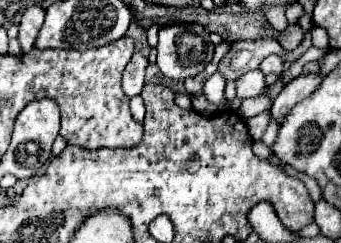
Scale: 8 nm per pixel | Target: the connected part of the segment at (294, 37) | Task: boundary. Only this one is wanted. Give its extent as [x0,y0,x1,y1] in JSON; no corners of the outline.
[280,24,304,50]

